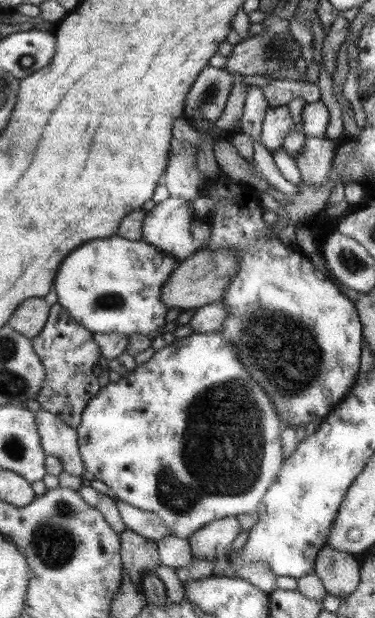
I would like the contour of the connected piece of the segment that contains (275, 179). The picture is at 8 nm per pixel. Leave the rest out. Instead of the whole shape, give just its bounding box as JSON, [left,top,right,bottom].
[252,140,300,201]

